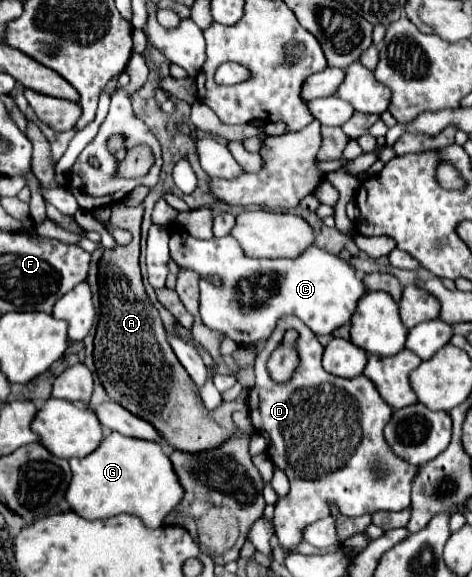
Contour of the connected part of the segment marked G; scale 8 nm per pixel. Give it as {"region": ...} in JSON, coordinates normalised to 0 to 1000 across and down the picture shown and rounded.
{"region":[[[227,747],[201,785],[184,789],[180,795],[150,795],[146,806],[150,806],[155,830],[142,847],[138,865],[146,868],[150,882],[180,899],[227,899],[227,896],[239,896],[252,889],[273,889],[273,893],[299,896],[311,913],[328,917],[328,913],[345,910],[350,896],[388,865],[388,844],[379,841],[367,806],[362,806],[358,792],[345,785],[337,764],[282,761],[282,757],[265,757],[256,750],[244,750],[244,747]]]}

